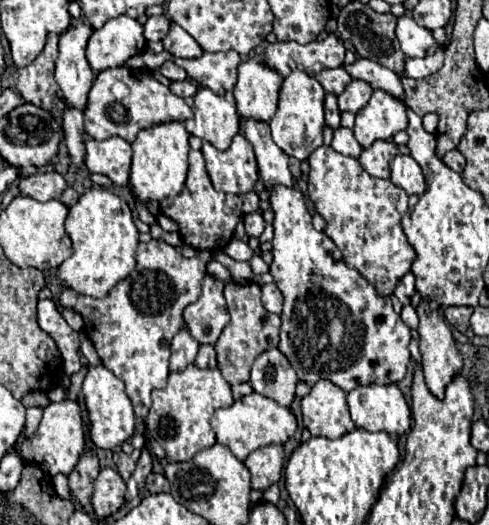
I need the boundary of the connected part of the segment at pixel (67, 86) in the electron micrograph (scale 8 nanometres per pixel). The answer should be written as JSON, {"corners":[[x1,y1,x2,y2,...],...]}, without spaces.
{"corners":[[79,22,63,32,55,64,55,80,63,92,65,104,81,112,87,106,87,96,93,84,93,70,85,58,85,46,91,32,93,28,85,22]]}

